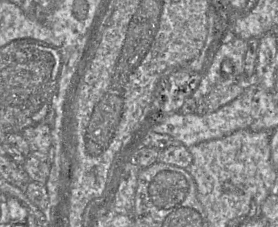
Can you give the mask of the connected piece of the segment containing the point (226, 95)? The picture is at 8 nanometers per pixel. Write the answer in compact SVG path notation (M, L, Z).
M225 59L222 62L221 75L224 80L214 85L205 96L211 112L236 99L249 85L257 84L255 75L247 77L246 74L243 74L243 77L233 77L233 64L229 59Z

